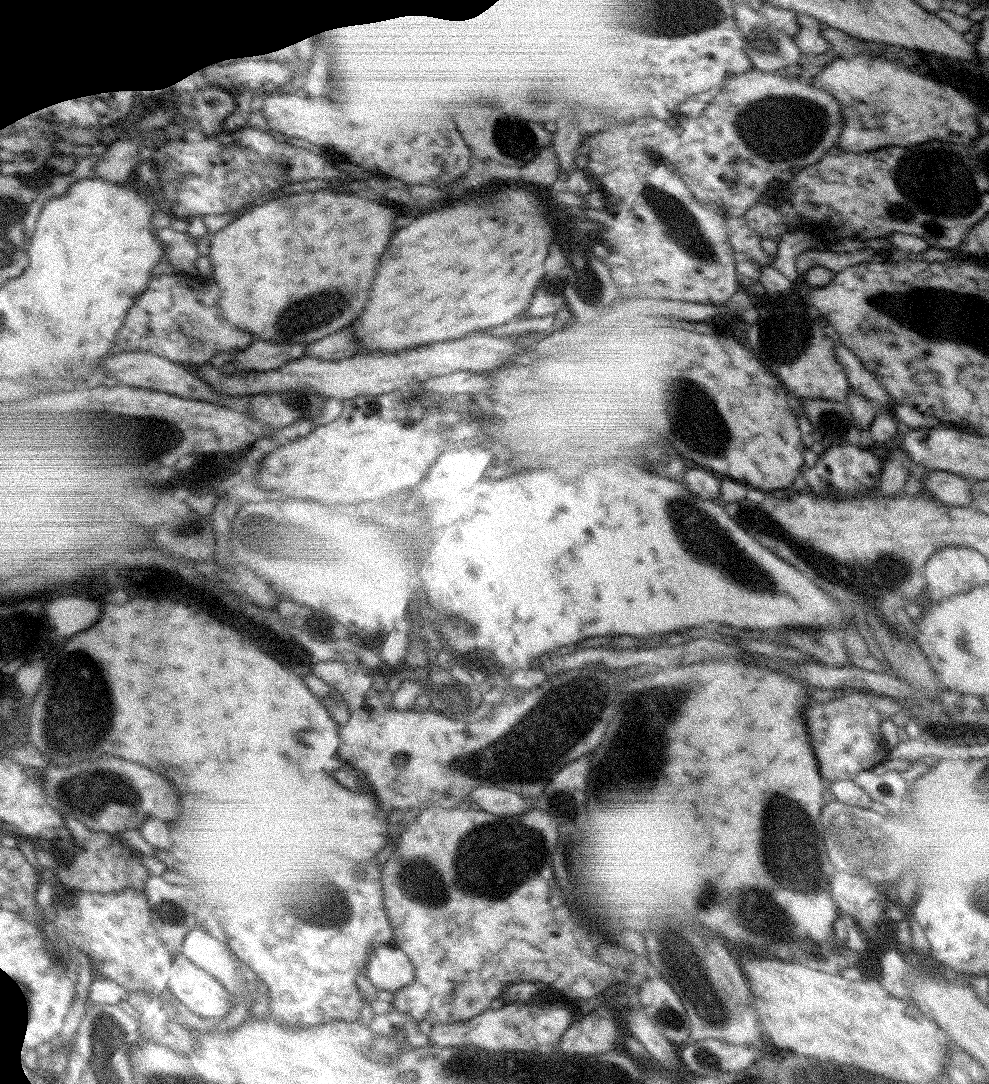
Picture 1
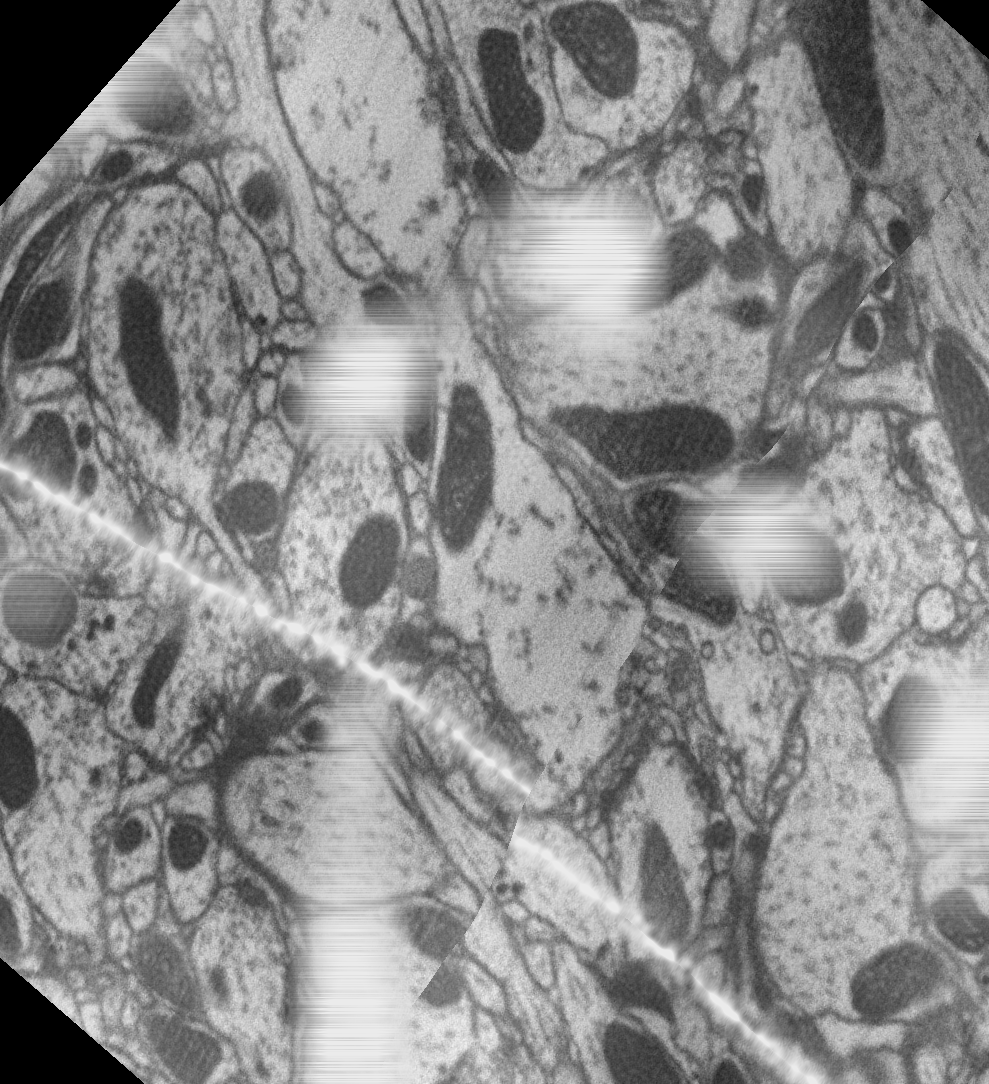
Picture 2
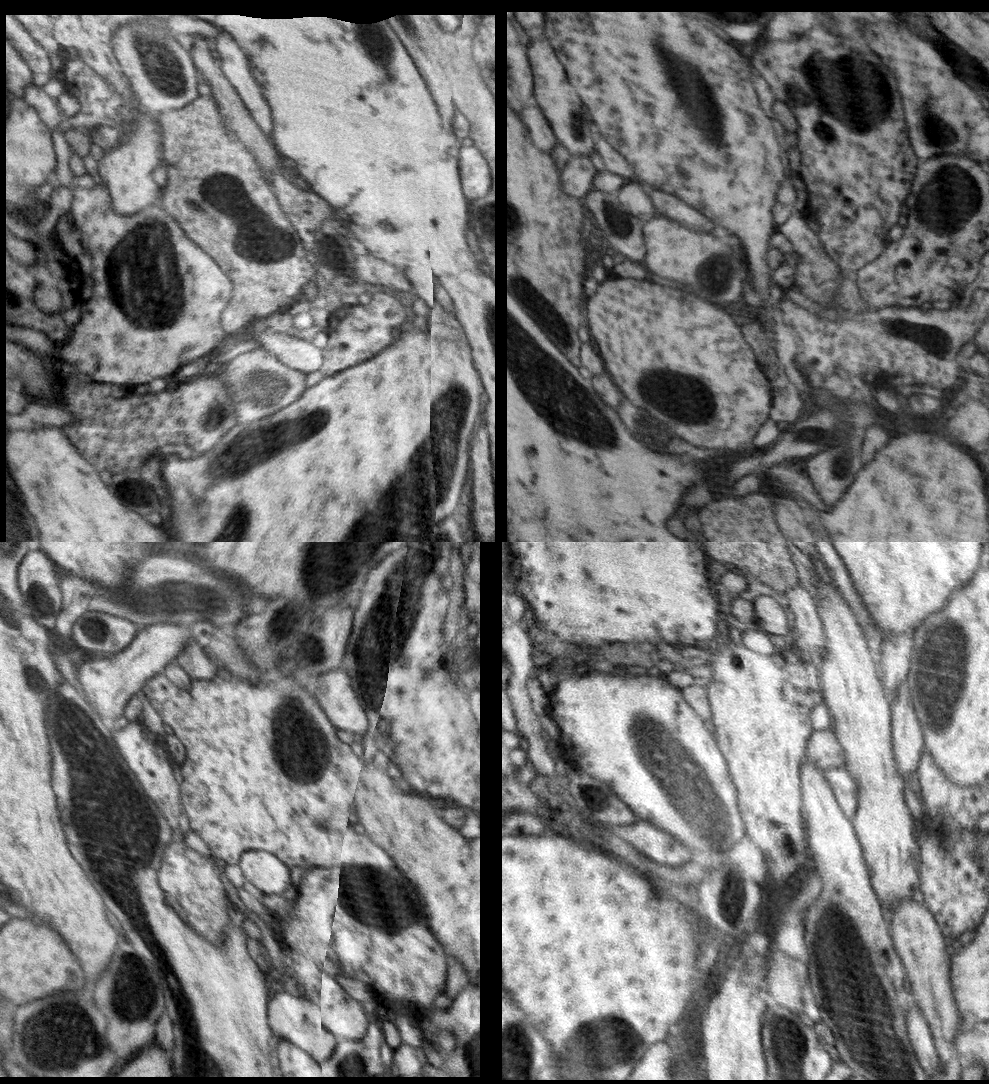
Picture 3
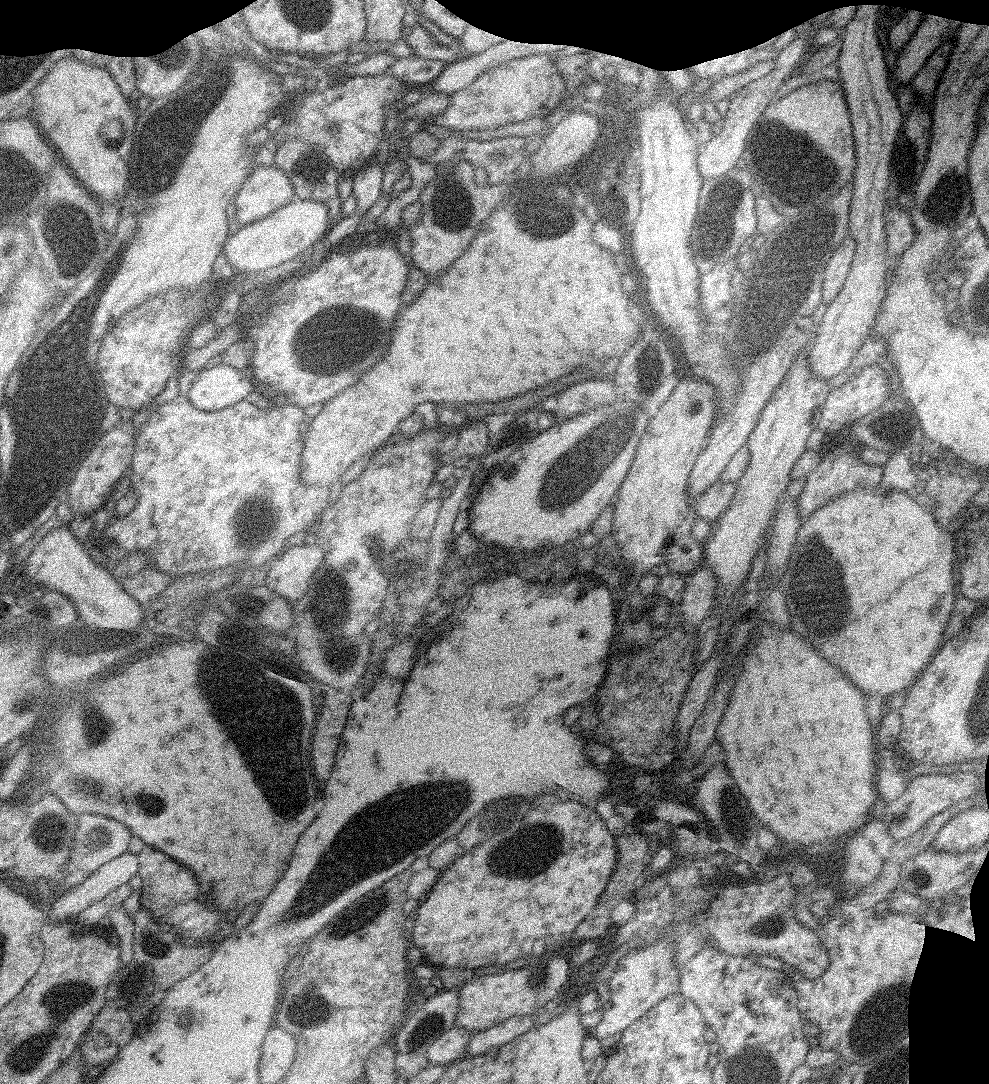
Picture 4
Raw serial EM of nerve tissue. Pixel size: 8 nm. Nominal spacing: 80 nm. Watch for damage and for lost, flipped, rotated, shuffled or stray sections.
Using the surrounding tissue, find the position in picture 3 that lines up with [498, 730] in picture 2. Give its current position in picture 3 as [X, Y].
[714, 564]

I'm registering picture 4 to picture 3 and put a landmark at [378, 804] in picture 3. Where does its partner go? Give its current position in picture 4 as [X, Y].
[334, 435]

